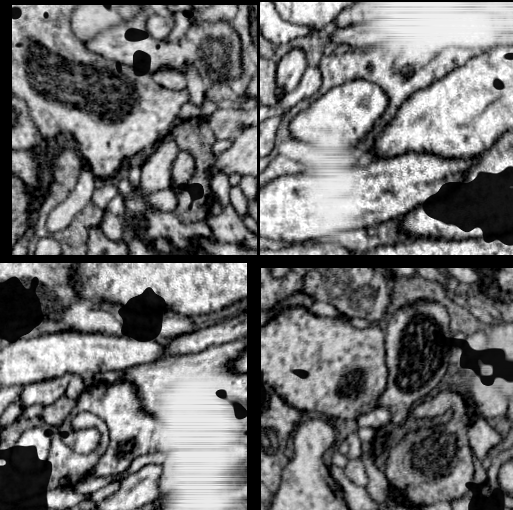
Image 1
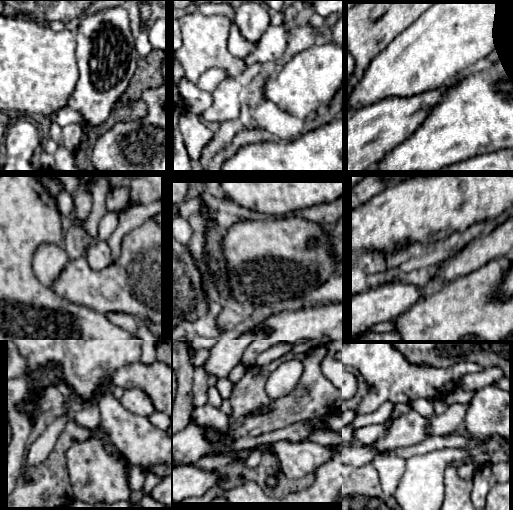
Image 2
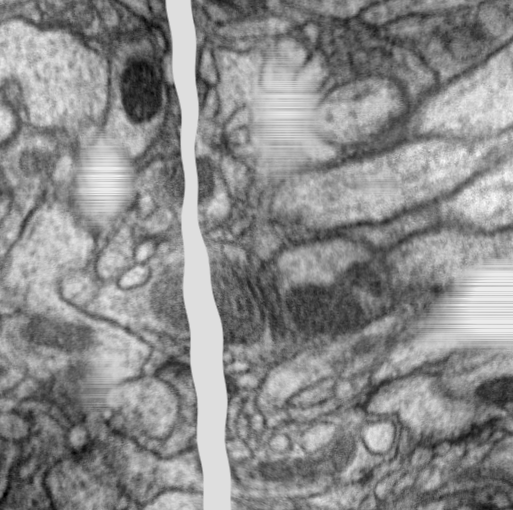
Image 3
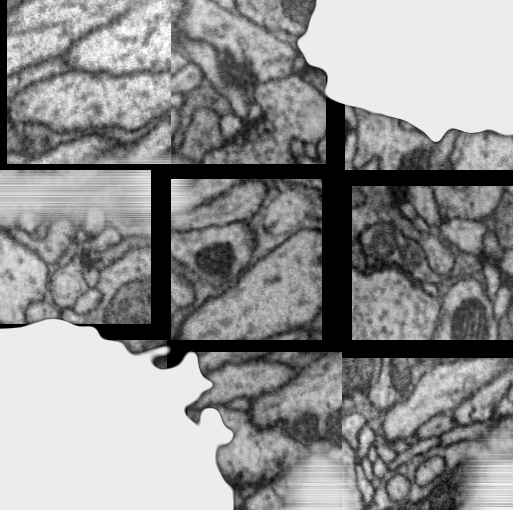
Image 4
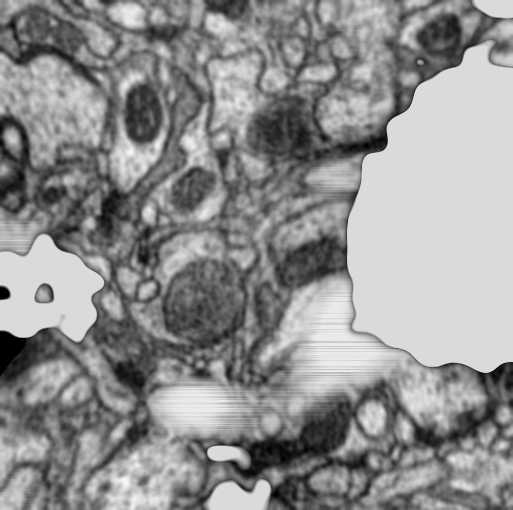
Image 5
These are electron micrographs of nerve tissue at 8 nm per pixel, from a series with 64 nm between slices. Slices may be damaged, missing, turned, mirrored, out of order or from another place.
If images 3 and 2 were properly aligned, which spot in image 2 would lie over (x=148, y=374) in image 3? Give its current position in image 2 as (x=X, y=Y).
(x=150, y=354)

